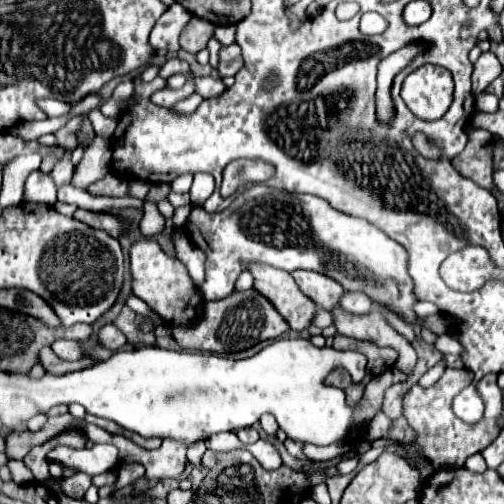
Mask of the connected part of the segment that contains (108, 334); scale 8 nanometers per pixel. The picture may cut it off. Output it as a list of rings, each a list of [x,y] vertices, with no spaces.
[[[104,326],[100,332],[98,332],[98,338],[100,338],[100,346],[106,346],[106,348],[120,348],[126,344],[126,336],[114,328],[114,326]]]

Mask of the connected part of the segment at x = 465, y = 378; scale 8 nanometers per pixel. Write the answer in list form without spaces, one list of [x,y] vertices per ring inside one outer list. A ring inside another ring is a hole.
[[[446,368],[436,384],[432,384],[430,388],[422,388],[420,384],[414,384],[410,392],[404,396],[404,416],[408,424],[418,432],[418,444],[422,446],[424,454],[428,456],[428,460],[434,464],[436,470],[442,470],[442,466],[464,466],[468,456],[482,452],[500,432],[496,420],[502,412],[502,390],[498,388],[494,374],[488,374],[478,382],[478,392],[486,404],[486,412],[482,420],[476,424],[466,424],[460,418],[456,420],[452,412],[452,400],[458,392],[470,386],[470,382],[472,382],[470,370]]]

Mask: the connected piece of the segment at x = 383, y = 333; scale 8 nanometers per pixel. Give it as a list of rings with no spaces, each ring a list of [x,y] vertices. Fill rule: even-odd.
[[[336,306],[332,312],[336,318],[334,326],[338,328],[338,332],[342,336],[368,340],[368,342],[374,342],[378,346],[390,346],[398,352],[398,360],[394,366],[408,376],[414,372],[416,360],[418,360],[416,350],[394,326],[390,326],[386,322],[386,318],[380,314],[378,308],[374,308],[370,314],[364,314],[364,316],[346,314],[340,306]]]

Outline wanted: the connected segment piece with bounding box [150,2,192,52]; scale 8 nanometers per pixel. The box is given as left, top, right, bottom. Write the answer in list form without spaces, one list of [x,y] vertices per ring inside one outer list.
[[[174,2],[156,22],[152,34],[150,34],[150,44],[156,50],[168,50],[168,52],[176,52],[180,50],[180,36],[182,30],[186,28],[186,22],[192,18],[192,14],[188,14],[178,2]]]

